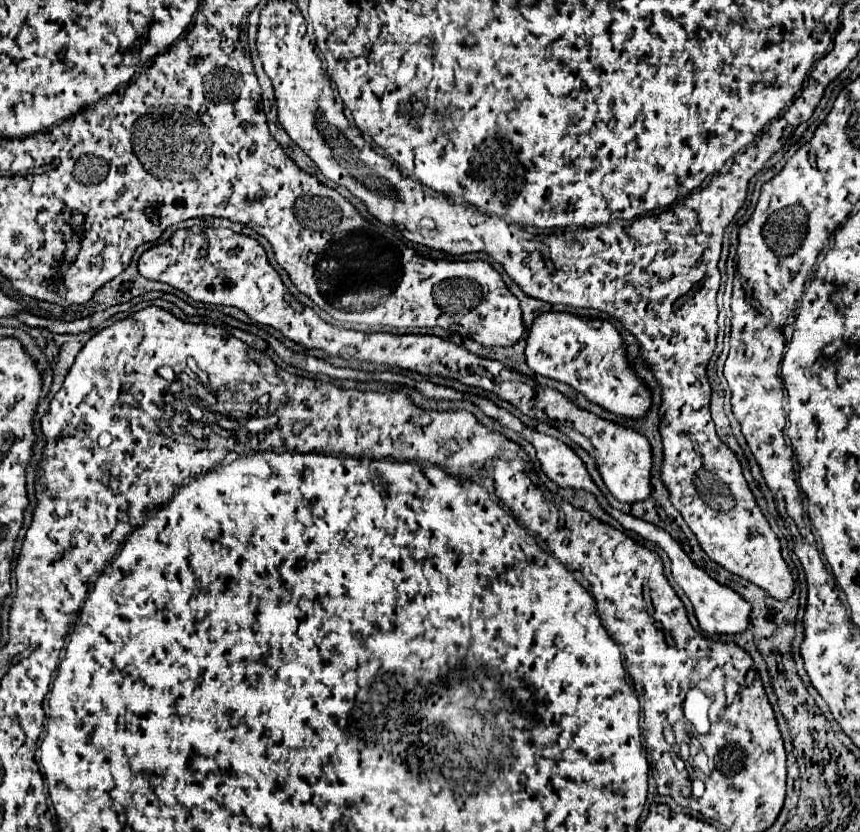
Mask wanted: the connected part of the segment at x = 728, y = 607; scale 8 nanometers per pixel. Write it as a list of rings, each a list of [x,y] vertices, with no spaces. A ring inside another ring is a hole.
[[[634,518],[634,524],[632,524],[632,530],[636,534],[640,534],[642,538],[658,544],[672,560],[672,574],[674,574],[674,580],[678,582],[678,586],[684,590],[684,594],[690,598],[692,606],[694,606],[694,614],[696,614],[696,620],[700,624],[700,628],[706,632],[706,634],[740,634],[748,628],[750,624],[750,604],[734,590],[730,590],[728,586],[722,586],[718,584],[714,578],[710,578],[704,570],[700,570],[688,556],[686,552],[678,546],[678,542],[666,534],[666,530],[658,530],[658,526],[654,524],[648,524],[648,522],[642,522],[642,520],[636,520]]]

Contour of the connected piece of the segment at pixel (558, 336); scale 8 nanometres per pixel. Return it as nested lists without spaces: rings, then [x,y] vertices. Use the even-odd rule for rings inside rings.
[[[546,312],[534,320],[526,342],[526,362],[542,376],[570,384],[590,402],[622,418],[646,418],[652,406],[652,392],[638,378],[626,358],[626,344],[620,332],[602,320],[594,324],[568,312]]]

